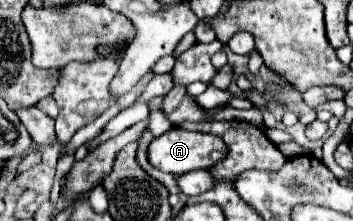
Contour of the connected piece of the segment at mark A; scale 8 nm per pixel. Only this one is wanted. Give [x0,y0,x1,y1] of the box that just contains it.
[149,128,227,174]

